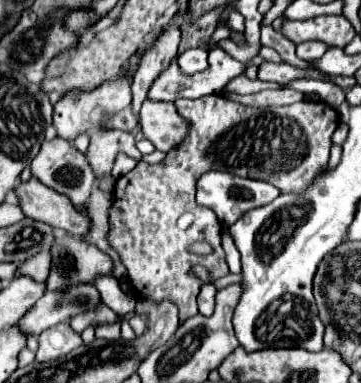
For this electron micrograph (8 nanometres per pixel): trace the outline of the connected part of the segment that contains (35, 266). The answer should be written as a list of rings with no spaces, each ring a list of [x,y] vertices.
[[[39,252],[37,256],[33,256],[33,260],[25,260],[19,268],[19,274],[25,276],[33,276],[33,280],[47,280],[51,272],[51,252]]]

